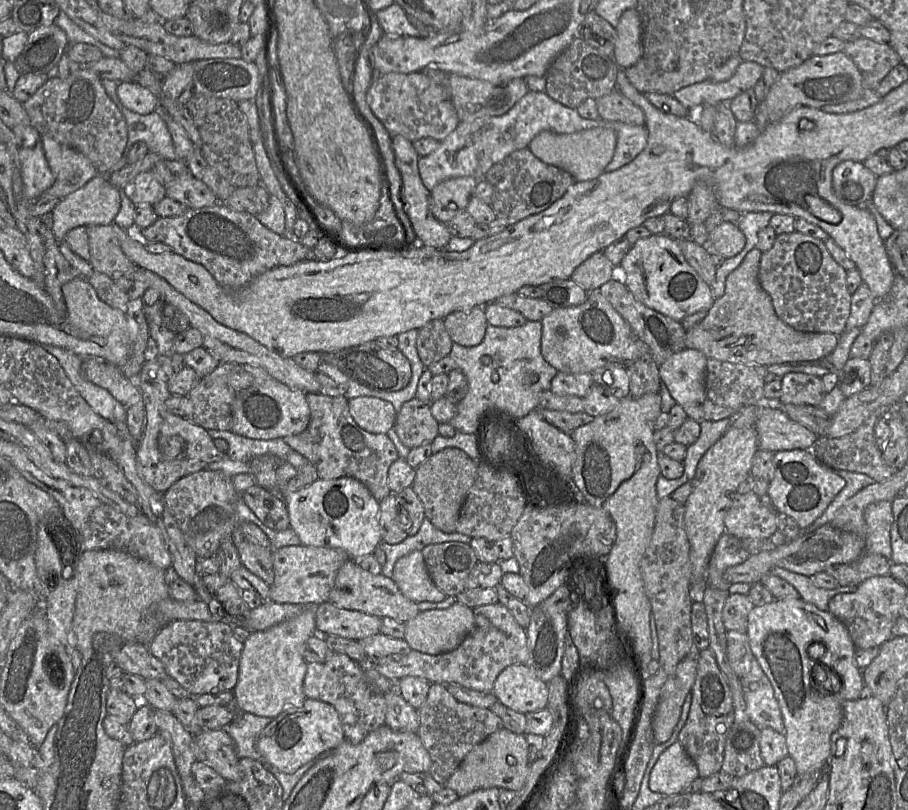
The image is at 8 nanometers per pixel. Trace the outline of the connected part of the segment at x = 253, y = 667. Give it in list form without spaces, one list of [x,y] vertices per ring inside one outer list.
[[[307,606],[299,616],[252,632],[244,641],[238,681],[233,689],[237,706],[242,711],[273,719],[288,709],[297,709],[304,704],[303,683],[307,662],[303,652],[305,642],[314,636],[316,630],[315,607]]]

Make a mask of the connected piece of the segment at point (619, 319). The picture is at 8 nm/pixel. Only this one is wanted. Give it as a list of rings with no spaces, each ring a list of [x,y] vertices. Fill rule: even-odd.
[[[598,291],[588,292],[587,299],[579,305],[555,308],[542,318],[541,354],[559,372],[592,373],[605,365],[629,366],[650,352],[648,345],[638,338],[629,324]]]

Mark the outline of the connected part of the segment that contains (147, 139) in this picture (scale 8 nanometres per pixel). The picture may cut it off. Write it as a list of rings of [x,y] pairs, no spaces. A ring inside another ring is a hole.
[[[101,79],[101,83],[109,98],[122,112],[127,126],[127,143],[121,159],[109,170],[108,173],[102,175],[109,175],[121,170],[127,164],[128,153],[136,142],[144,142],[147,145],[149,152],[158,154],[162,159],[178,160],[171,135],[165,121],[160,115],[158,106],[155,111],[145,115],[133,112],[123,106],[120,102],[116,91],[116,81]],[[136,123],[142,123],[144,129],[140,131],[135,130]]]

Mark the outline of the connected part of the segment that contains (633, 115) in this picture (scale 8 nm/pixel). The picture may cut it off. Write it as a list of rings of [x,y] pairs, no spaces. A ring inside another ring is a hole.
[[[618,90],[596,99],[596,106],[599,117],[603,120],[637,126],[645,123],[643,110]]]

